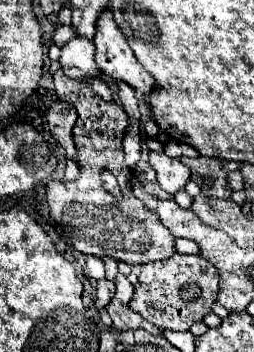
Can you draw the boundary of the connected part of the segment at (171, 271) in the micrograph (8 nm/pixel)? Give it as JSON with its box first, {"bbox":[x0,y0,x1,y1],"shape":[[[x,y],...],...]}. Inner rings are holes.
{"bbox":[129,253,219,331],"shape":[[[175,253],[167,261],[141,265],[139,281],[135,285],[135,295],[129,303],[129,307],[161,329],[189,331],[191,325],[203,321],[203,317],[207,313],[211,313],[211,305],[215,303],[217,293],[219,293],[219,273],[217,273],[215,265],[205,261],[201,255]],[[191,281],[201,287],[201,297],[185,303],[185,301],[181,301],[181,289],[185,283],[191,283]]]}

